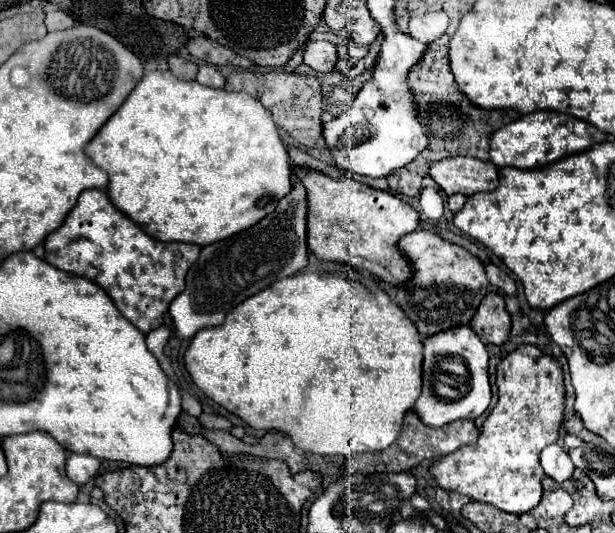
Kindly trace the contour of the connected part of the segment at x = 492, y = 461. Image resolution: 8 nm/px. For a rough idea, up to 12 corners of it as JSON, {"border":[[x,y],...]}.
{"border":[[521,346],[497,364],[477,452],[429,472],[503,512],[541,500],[563,424],[563,368]]}

